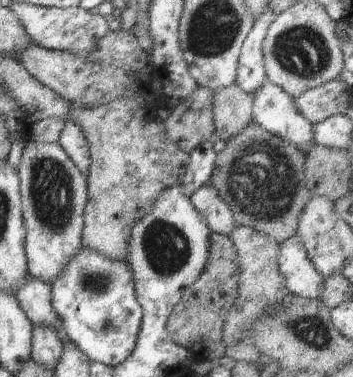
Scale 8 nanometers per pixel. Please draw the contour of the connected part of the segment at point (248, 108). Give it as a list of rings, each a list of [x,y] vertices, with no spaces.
[[[233,84],[214,93],[213,117],[216,138],[228,140],[254,122],[252,95]]]

